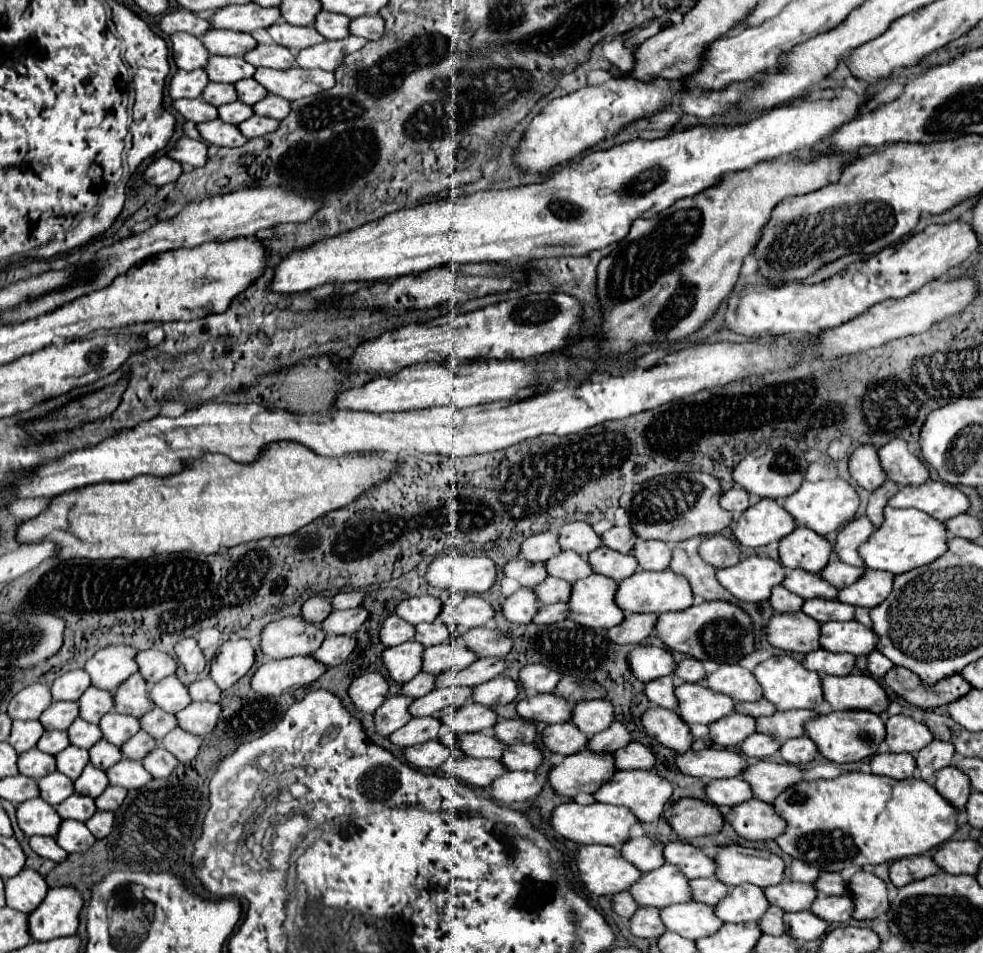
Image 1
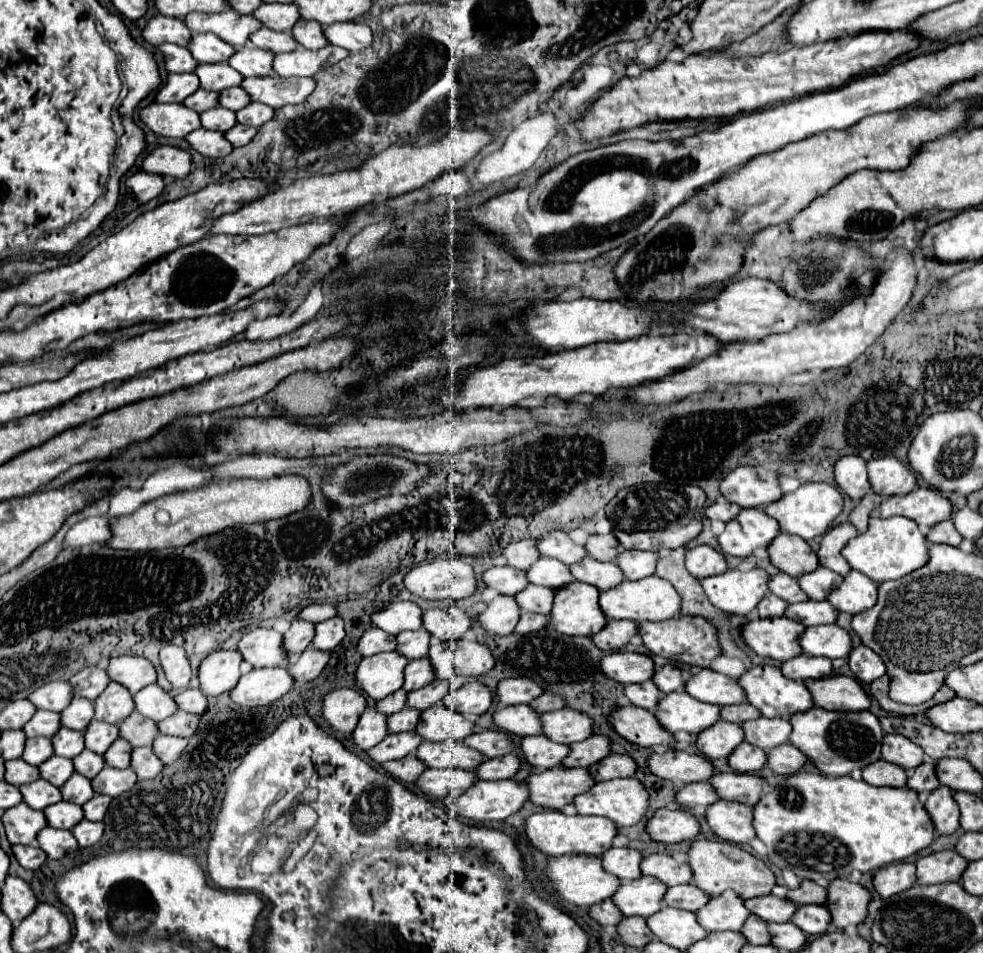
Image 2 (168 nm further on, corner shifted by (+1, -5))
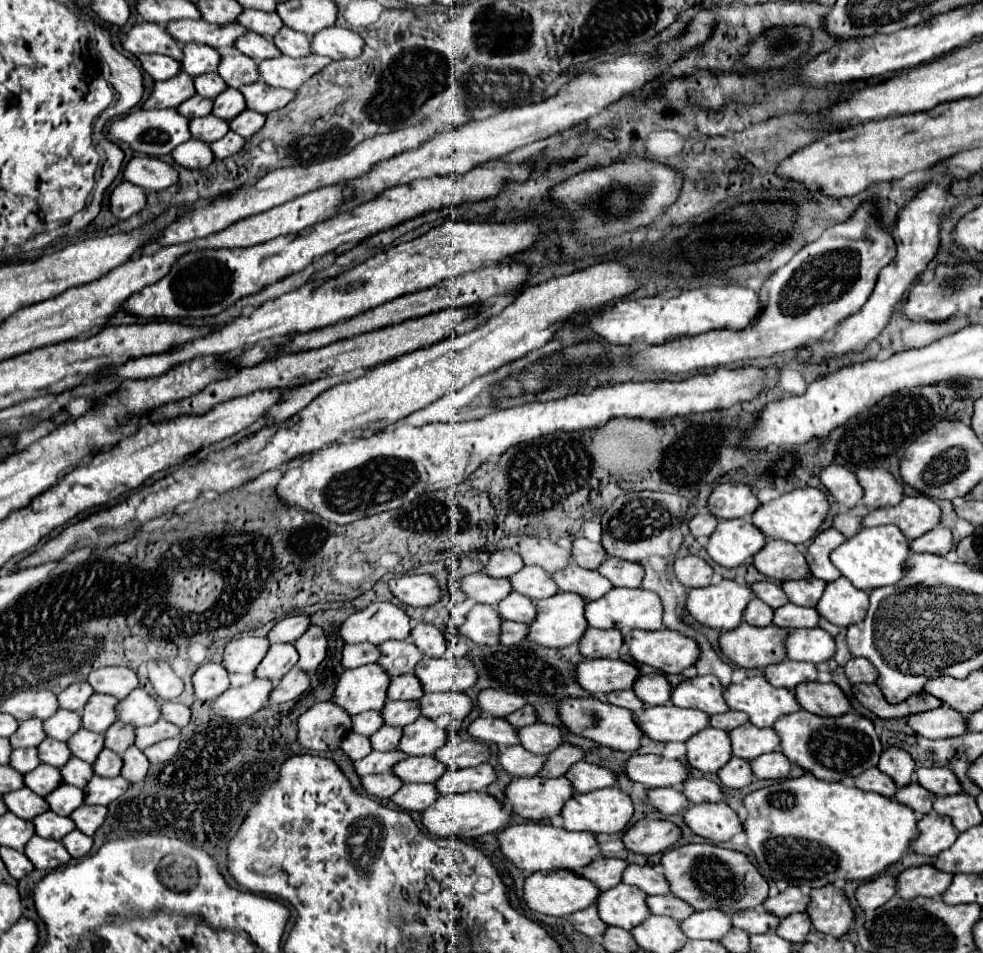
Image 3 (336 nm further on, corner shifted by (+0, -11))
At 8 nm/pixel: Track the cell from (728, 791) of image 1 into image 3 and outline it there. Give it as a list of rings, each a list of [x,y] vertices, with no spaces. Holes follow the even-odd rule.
[[[661,787],[661,789],[649,789],[647,793],[647,801],[651,807],[655,807],[657,811],[661,811],[663,815],[675,815],[675,813],[683,813],[683,809],[687,809],[689,801],[683,795],[681,789],[675,787]]]

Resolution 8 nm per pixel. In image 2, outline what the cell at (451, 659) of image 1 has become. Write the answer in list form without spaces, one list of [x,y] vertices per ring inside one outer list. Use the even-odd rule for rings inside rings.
[[[416,659],[416,661],[410,661],[408,667],[404,669],[404,685],[402,685],[402,689],[404,691],[414,691],[414,689],[426,687],[434,679],[436,679],[436,675],[432,671],[430,661],[428,659]]]

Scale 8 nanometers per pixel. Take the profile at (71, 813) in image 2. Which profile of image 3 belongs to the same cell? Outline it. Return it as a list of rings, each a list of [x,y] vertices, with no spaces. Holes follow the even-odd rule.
[[[47,811],[39,817],[35,817],[33,823],[35,823],[37,835],[47,837],[47,839],[57,839],[57,841],[61,841],[63,835],[67,835],[69,831],[75,829],[75,821],[71,817],[61,817],[53,811]]]

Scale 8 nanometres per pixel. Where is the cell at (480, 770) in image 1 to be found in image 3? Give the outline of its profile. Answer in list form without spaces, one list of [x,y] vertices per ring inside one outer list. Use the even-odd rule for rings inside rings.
[[[407,783],[391,799],[407,811],[425,811],[439,799],[439,791],[433,783]]]

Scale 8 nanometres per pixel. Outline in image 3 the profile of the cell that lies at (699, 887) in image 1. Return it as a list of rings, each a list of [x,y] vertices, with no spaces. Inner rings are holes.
[[[673,893],[649,897],[647,905],[649,905],[649,909],[651,909],[653,915],[667,915],[667,917],[673,917],[673,919],[677,919],[677,921],[683,921],[683,919],[687,919],[689,915],[695,913],[695,909],[693,909],[689,903],[685,903],[683,899],[675,897]]]

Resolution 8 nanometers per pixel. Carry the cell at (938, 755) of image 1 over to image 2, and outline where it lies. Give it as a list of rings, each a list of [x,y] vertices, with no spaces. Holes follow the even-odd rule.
[[[926,761],[922,765],[918,765],[914,769],[912,775],[908,775],[908,789],[914,789],[920,797],[926,797],[930,791],[938,789],[940,783],[936,779],[936,771],[934,771],[934,761]]]

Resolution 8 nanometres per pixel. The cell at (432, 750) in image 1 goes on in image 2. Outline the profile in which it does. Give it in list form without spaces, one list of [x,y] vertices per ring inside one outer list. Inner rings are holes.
[[[408,755],[404,759],[384,763],[382,769],[402,783],[414,783],[420,777],[420,773],[424,771],[424,763],[418,761],[414,755]]]

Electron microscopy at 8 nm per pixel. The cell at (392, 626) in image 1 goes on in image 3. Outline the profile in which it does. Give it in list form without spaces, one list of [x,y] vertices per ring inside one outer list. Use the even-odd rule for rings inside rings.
[[[353,643],[343,647],[343,667],[345,669],[355,669],[367,663],[379,661],[379,647],[373,643]]]

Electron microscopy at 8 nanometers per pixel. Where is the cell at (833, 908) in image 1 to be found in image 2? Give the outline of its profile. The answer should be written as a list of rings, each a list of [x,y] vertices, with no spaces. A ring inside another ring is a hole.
[[[802,905],[790,921],[806,935],[822,935],[830,923],[830,913],[824,905]]]

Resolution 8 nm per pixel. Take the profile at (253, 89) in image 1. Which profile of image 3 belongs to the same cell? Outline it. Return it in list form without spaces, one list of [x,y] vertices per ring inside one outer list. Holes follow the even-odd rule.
[[[225,89],[225,93],[219,93],[219,97],[213,101],[213,115],[225,121],[235,119],[245,109],[245,99],[239,89]]]

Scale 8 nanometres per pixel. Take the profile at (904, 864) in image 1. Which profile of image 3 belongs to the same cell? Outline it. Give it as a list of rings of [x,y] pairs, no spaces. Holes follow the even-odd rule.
[[[881,875],[877,879],[871,879],[867,883],[861,883],[857,889],[857,901],[861,909],[877,909],[885,905],[891,897],[897,895],[897,877]]]

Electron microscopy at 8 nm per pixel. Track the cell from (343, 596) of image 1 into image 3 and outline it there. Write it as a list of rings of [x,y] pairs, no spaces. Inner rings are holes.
[[[291,615],[291,617],[285,617],[283,621],[279,621],[279,623],[271,629],[269,639],[279,641],[279,643],[297,641],[297,639],[307,631],[309,625],[311,625],[309,615]]]

